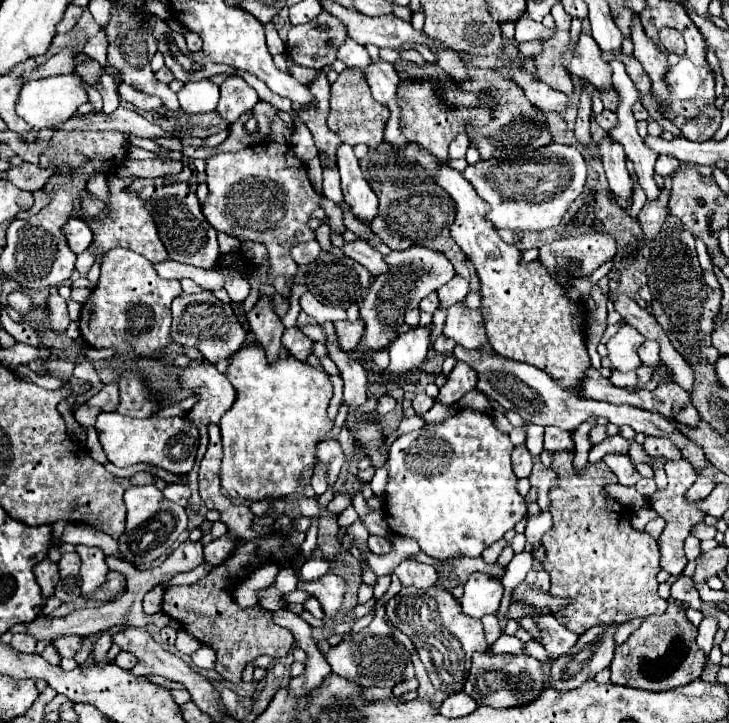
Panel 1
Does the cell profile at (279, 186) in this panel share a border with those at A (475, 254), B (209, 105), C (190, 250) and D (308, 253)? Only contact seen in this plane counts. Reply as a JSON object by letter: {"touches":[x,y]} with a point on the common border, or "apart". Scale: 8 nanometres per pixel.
{"A":"apart","B":"apart","C":{"touches":[206,220]},"D":{"touches":[295,245]}}

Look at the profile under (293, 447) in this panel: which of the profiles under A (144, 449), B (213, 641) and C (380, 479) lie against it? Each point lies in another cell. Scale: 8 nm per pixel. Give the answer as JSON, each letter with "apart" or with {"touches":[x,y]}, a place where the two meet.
{"A":"apart","B":{"touches":[221,463]},"C":"apart"}

